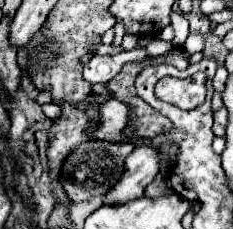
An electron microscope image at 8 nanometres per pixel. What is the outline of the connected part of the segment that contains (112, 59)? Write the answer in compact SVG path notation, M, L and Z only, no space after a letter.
M129 50L129 52L121 52L117 56L99 56L93 54L91 60L83 66L83 78L91 84L99 84L99 82L109 82L113 80L119 70L127 64L127 62L135 62L135 60L145 60L147 52L145 50Z

